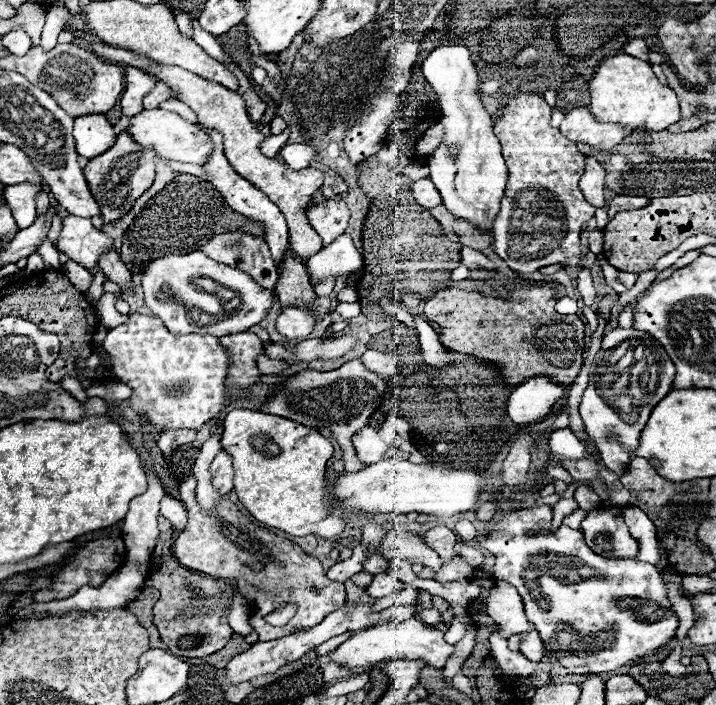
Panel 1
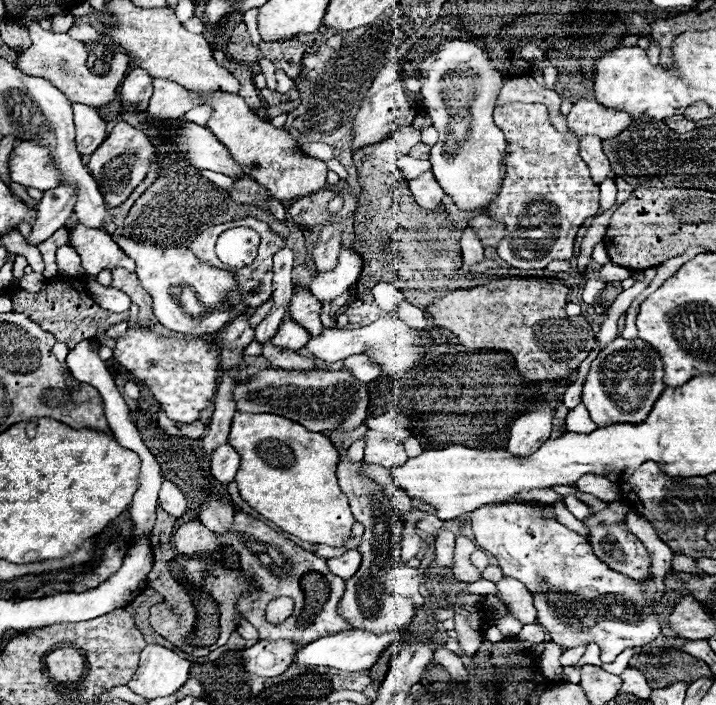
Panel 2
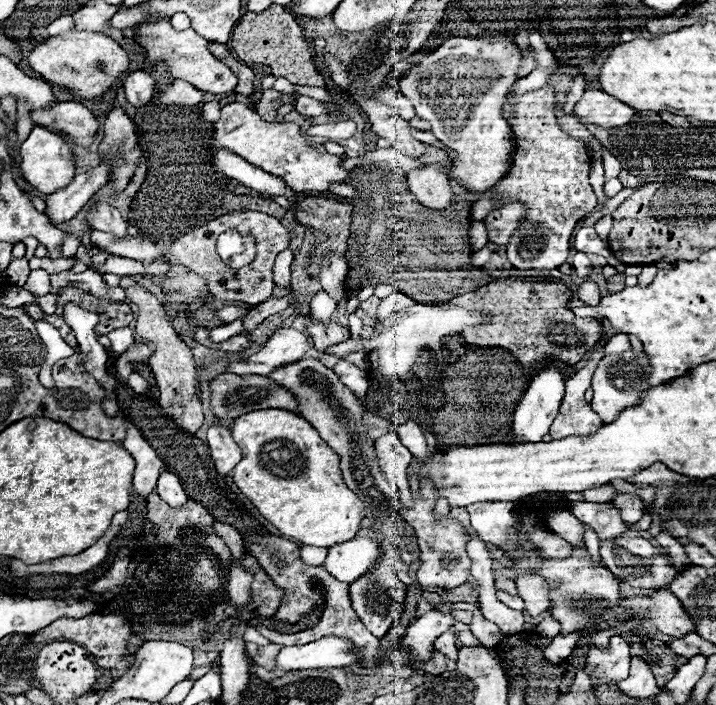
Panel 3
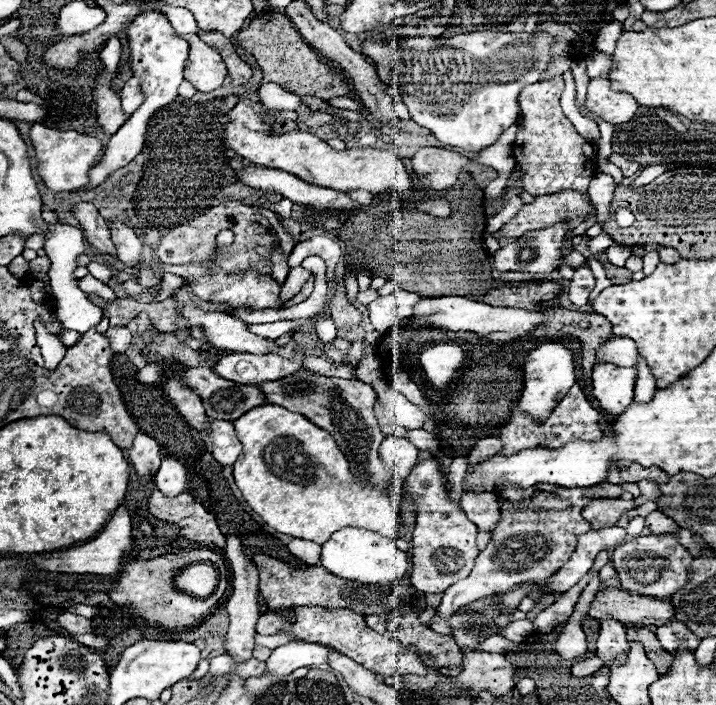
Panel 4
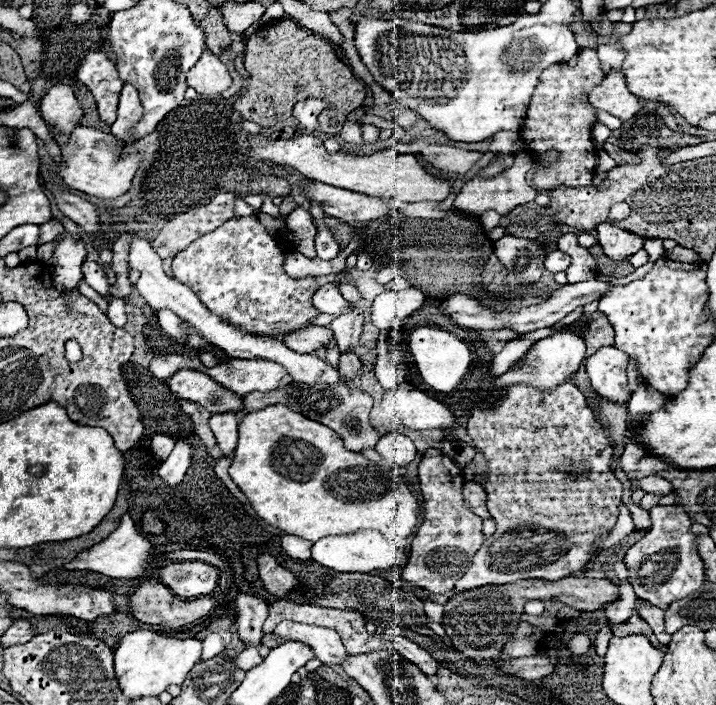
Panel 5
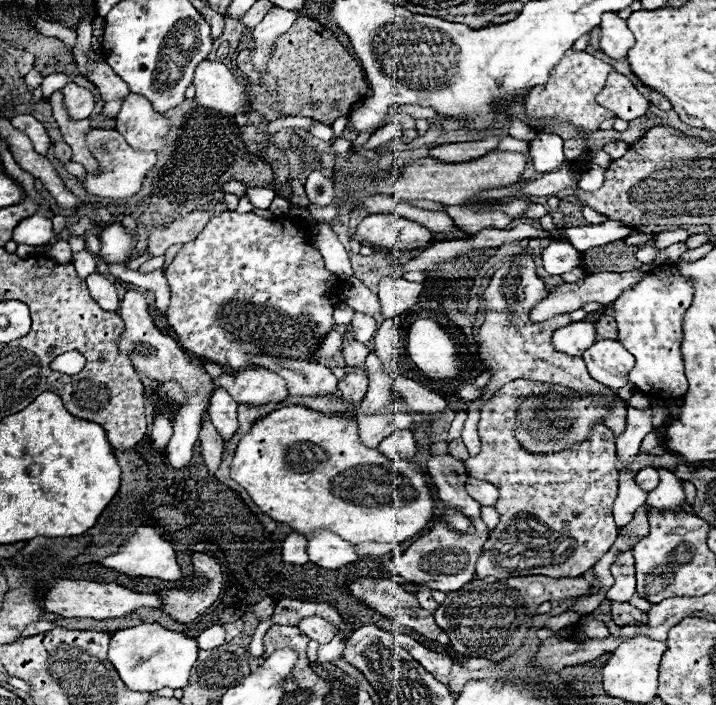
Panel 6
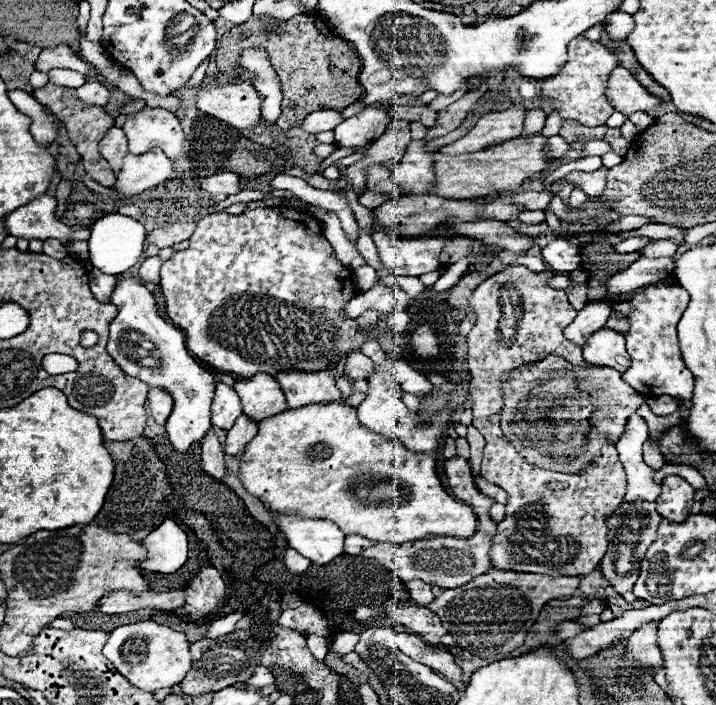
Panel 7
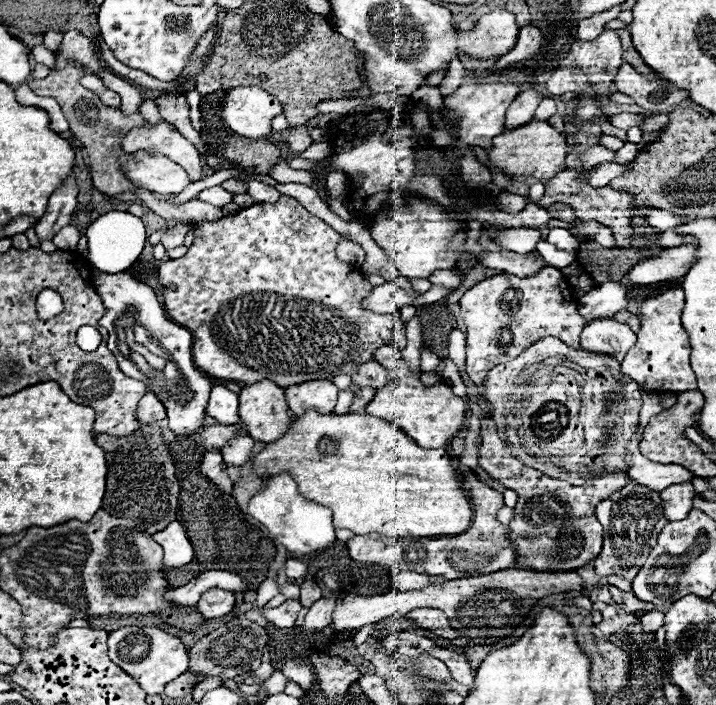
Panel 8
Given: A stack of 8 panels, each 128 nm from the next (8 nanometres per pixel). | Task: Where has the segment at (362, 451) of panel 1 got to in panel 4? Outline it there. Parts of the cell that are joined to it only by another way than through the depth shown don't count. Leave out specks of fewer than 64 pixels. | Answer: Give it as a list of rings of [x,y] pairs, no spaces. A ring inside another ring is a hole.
[[[386,436],[380,444],[380,458],[384,466],[398,478],[406,478],[416,462],[418,448],[402,436]]]

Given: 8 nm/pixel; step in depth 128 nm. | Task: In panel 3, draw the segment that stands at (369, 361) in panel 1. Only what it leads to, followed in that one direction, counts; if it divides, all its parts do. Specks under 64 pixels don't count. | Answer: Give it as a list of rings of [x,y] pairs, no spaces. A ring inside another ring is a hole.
[[[338,360],[338,364],[334,366],[334,372],[338,374],[340,382],[344,386],[348,386],[360,400],[364,400],[366,390],[368,390],[368,378],[366,378],[366,370],[354,366],[348,360]]]

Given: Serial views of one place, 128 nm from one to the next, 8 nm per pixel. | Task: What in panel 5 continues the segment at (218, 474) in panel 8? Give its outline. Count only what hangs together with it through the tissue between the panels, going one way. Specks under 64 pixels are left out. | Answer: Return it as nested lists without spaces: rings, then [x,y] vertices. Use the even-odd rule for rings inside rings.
[[[180,400],[184,412],[190,416],[190,420],[194,422],[194,430],[196,434],[200,436],[200,440],[204,442],[204,446],[208,448],[208,452],[216,446],[216,438],[208,426],[208,418],[210,418],[210,412],[206,412],[200,404],[196,402],[190,402],[190,400]]]

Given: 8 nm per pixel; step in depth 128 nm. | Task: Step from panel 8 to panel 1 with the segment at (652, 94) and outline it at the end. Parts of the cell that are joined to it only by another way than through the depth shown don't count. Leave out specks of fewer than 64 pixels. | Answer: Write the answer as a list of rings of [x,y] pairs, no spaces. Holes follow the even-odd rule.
[[[588,108],[570,110],[560,124],[560,132],[572,142],[582,142],[602,152],[618,146],[628,134],[628,130],[622,126],[596,122]]]

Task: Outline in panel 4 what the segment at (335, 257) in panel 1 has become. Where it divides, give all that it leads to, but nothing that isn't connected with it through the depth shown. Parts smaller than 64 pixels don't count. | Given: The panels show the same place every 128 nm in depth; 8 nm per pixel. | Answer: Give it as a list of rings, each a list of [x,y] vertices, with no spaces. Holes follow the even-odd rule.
[[[318,316],[316,322],[314,322],[314,328],[316,328],[316,334],[322,342],[332,342],[338,334],[336,334],[336,328],[334,328],[334,320],[330,316]]]

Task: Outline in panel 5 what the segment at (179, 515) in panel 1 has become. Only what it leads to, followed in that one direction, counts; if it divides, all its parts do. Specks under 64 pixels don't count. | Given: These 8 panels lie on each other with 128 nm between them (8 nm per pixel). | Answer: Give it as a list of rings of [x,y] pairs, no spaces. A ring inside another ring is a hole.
[[[178,440],[176,446],[174,446],[174,450],[172,450],[172,454],[160,464],[158,476],[170,488],[176,488],[182,482],[188,466],[190,466],[190,446],[184,440]]]

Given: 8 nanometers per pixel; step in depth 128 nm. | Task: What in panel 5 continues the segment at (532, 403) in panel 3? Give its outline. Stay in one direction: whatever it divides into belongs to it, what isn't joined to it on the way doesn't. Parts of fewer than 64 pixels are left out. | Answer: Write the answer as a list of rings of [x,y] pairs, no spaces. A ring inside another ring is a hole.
[[[556,332],[548,338],[538,340],[518,362],[516,368],[508,370],[500,378],[496,378],[496,386],[510,386],[510,384],[528,384],[536,390],[554,390],[560,384],[566,384],[572,380],[572,376],[578,372],[578,366],[584,358],[586,346],[584,340],[574,332]]]

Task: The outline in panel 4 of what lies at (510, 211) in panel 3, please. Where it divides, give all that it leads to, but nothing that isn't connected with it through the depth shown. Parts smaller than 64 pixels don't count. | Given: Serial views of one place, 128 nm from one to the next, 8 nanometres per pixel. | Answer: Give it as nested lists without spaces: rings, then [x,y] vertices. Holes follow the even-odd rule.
[[[566,190],[560,194],[538,196],[534,202],[524,204],[518,214],[500,228],[500,236],[520,238],[528,230],[538,230],[566,218],[576,220],[584,216],[594,216],[594,206],[580,192]]]

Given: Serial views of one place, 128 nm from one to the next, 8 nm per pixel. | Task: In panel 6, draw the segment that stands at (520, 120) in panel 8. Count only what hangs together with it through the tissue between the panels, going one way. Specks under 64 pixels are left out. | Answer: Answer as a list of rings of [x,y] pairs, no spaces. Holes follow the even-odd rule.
[[[486,138],[480,142],[454,142],[454,144],[442,144],[436,148],[430,148],[428,156],[436,158],[440,162],[468,162],[474,158],[480,158],[496,148],[500,138]]]

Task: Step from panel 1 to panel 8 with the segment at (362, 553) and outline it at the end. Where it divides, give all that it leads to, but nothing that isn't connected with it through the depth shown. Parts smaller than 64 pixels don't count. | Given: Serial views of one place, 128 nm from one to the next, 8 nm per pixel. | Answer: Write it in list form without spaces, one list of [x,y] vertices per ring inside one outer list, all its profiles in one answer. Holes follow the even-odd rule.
[[[280,474],[270,478],[262,490],[250,500],[250,514],[262,522],[270,534],[286,546],[286,550],[294,556],[324,552],[336,542],[336,532],[332,526],[332,512],[326,506],[314,504],[304,500],[298,494],[296,482],[290,478],[290,474]]]

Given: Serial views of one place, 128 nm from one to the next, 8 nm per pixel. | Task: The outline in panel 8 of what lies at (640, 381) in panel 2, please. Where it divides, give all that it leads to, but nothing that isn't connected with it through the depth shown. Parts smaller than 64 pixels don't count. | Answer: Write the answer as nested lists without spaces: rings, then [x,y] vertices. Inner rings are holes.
[[[602,318],[590,322],[582,334],[582,348],[598,354],[608,354],[618,362],[624,360],[624,354],[636,344],[636,334],[612,318]]]

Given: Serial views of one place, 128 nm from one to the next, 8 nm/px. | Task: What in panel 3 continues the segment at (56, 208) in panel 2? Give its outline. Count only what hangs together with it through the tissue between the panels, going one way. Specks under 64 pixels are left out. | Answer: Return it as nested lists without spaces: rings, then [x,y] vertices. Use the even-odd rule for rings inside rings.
[[[104,160],[96,168],[76,174],[74,180],[66,186],[60,188],[52,194],[46,196],[46,216],[52,226],[64,224],[72,220],[82,206],[108,182],[108,172],[110,172],[110,160]]]

